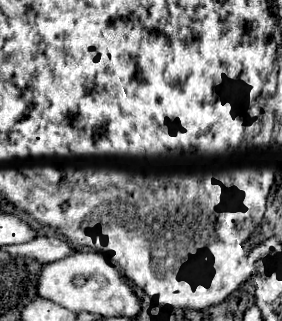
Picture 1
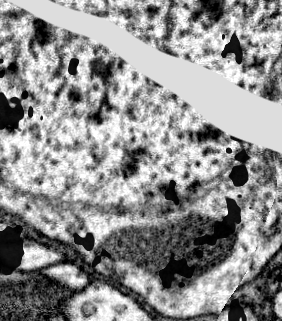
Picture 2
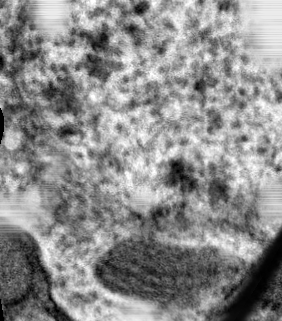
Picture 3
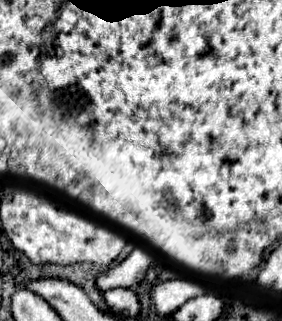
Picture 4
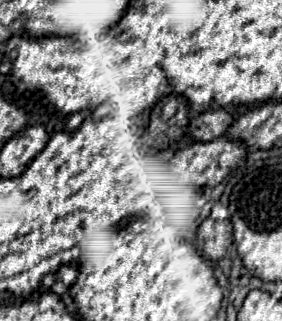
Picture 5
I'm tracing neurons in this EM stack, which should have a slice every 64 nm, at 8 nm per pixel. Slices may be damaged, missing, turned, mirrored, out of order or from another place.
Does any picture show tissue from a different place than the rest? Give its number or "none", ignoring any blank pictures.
5

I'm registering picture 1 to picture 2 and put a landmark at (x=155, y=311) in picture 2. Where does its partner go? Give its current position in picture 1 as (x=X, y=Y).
(x=144, y=289)

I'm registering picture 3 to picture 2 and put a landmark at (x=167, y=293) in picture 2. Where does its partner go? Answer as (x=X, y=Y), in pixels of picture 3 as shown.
(x=186, y=319)

